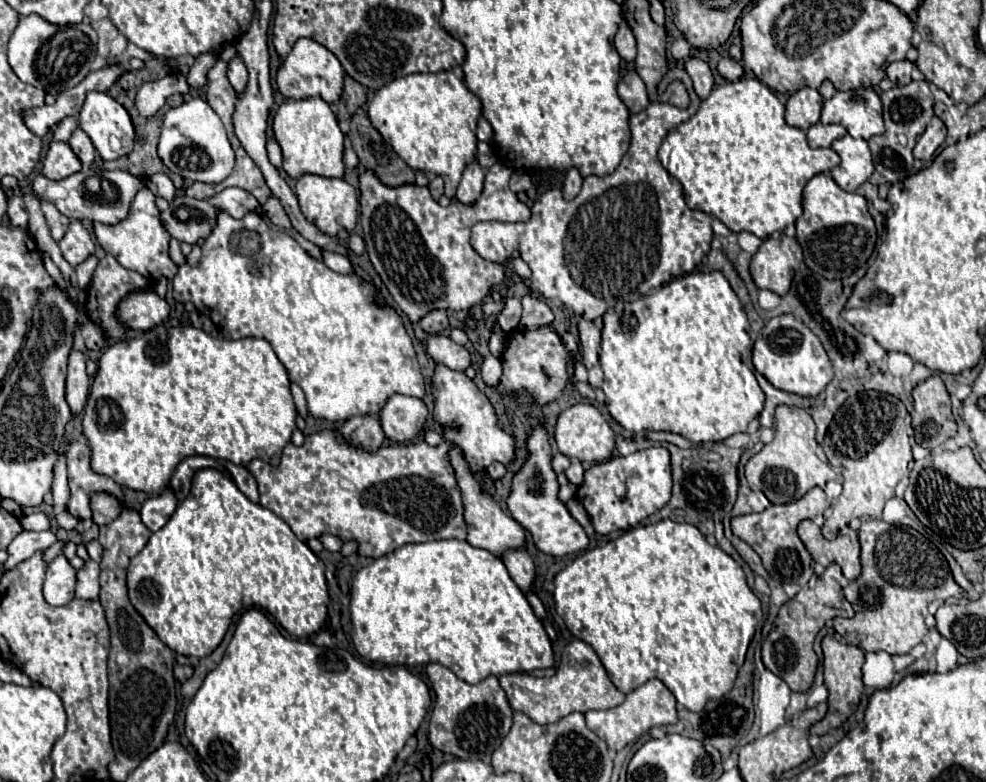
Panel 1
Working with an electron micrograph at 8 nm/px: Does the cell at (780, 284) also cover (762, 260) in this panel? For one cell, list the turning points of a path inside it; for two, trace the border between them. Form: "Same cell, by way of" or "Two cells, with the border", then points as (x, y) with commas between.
Same cell, by way of (776, 270)

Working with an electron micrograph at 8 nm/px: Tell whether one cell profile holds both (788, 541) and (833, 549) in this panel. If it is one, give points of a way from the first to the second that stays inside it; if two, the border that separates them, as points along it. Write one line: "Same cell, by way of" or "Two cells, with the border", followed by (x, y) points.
Two cells, with the border (814, 521), (804, 520), (797, 527), (797, 535), (804, 543), (806, 550), (812, 555), (815, 563)

